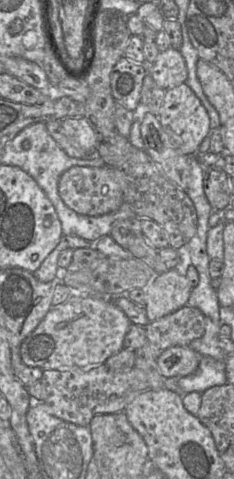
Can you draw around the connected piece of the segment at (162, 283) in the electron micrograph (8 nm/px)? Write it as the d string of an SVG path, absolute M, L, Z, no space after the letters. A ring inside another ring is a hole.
M175 269L156 274L144 288L147 318L150 322L186 306L192 286Z

